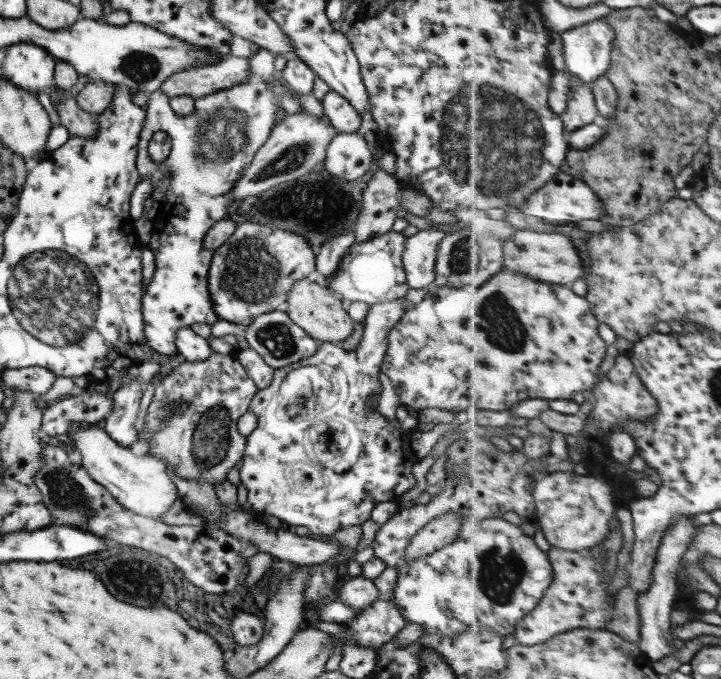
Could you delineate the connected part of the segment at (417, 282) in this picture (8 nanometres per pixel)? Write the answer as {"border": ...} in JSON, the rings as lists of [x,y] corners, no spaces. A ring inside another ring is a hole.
{"border":[[[439,227],[419,230],[405,238],[401,263],[408,288],[420,289],[433,285],[437,246],[446,234],[447,228]]]}

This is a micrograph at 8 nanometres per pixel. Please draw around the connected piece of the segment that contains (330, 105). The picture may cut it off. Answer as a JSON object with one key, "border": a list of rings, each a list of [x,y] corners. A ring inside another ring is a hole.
{"border":[[[329,90],[320,103],[325,118],[337,133],[353,133],[357,130],[361,117],[340,94]]]}

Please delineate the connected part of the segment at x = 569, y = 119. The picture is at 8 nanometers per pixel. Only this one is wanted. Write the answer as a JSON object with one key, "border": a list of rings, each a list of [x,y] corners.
{"border":[[[571,73],[573,78],[573,90],[569,96],[568,107],[561,116],[564,118],[567,136],[584,126],[593,124],[595,118],[600,114],[597,108],[594,91],[589,89],[589,84]]]}

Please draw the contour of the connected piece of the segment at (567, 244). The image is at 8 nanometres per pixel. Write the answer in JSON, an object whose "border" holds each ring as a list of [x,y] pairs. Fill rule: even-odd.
{"border":[[[521,230],[515,232],[504,242],[505,268],[524,275],[525,277],[544,281],[549,284],[570,285],[575,281],[583,280],[583,260],[577,254],[575,245],[570,236],[559,233],[537,232]]]}

